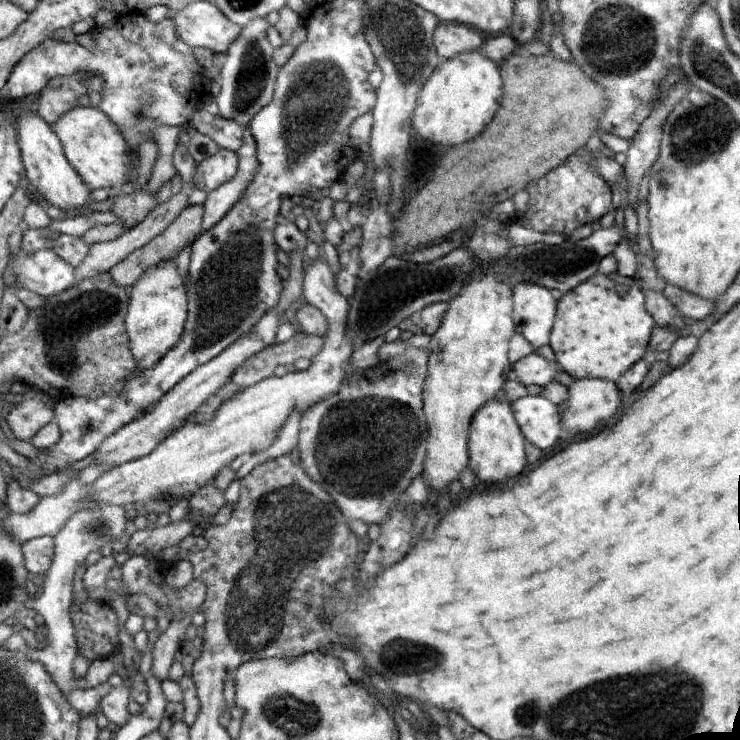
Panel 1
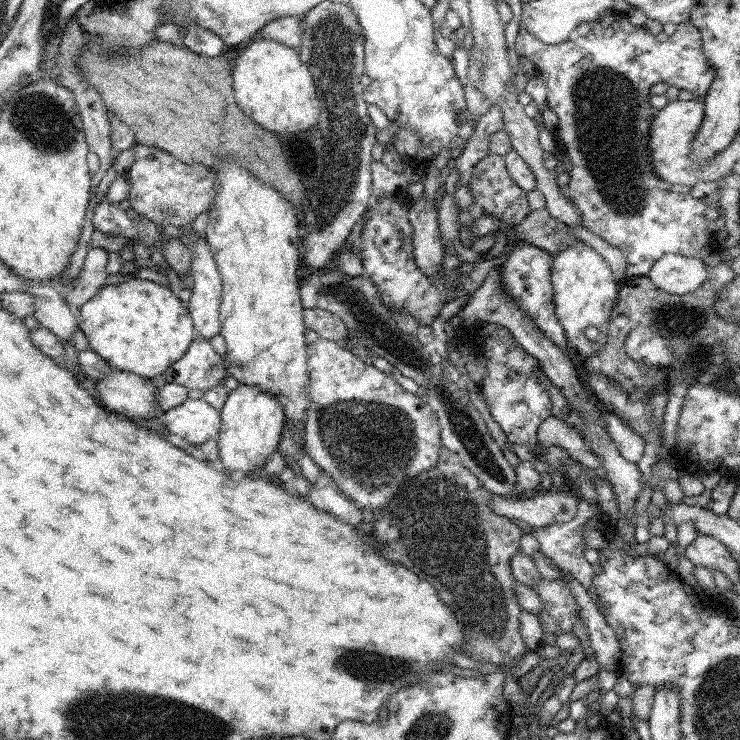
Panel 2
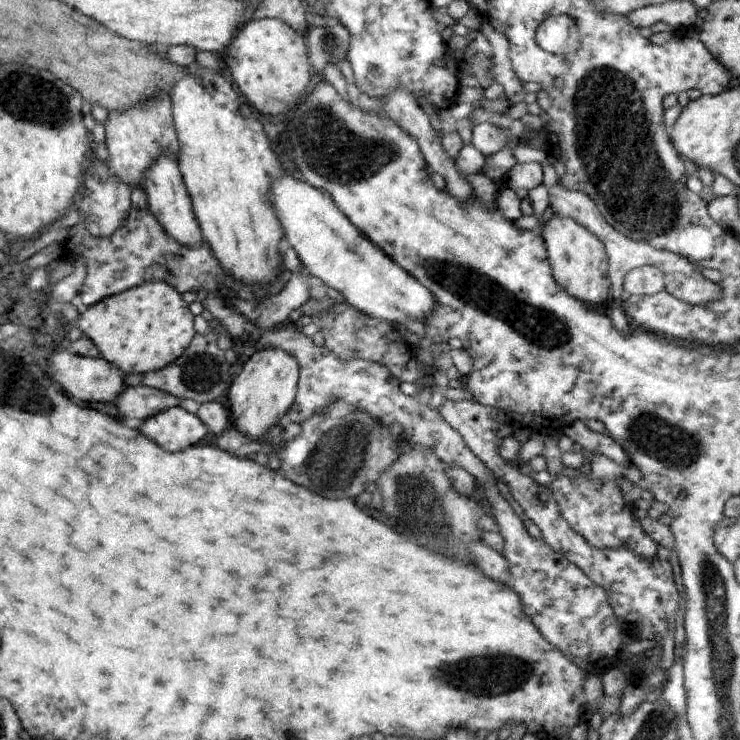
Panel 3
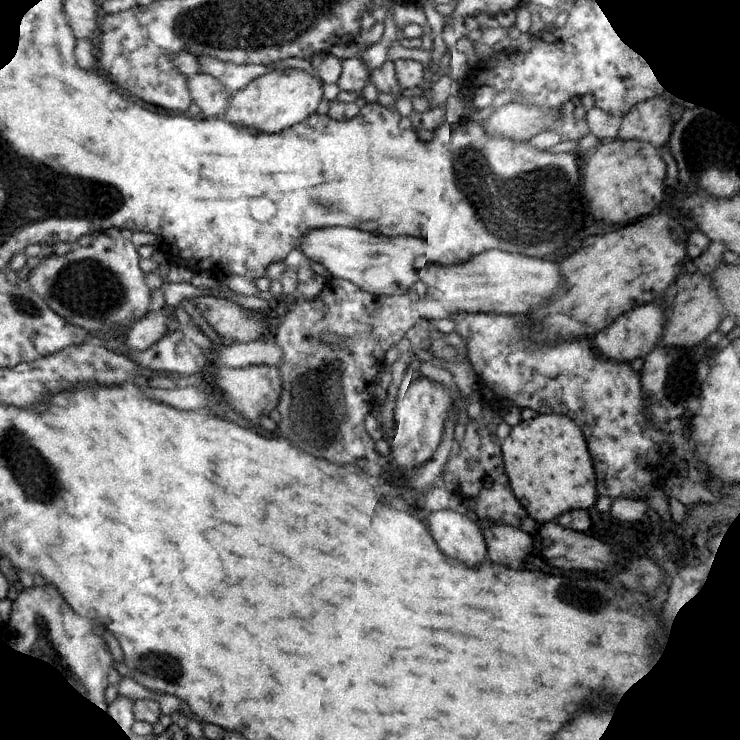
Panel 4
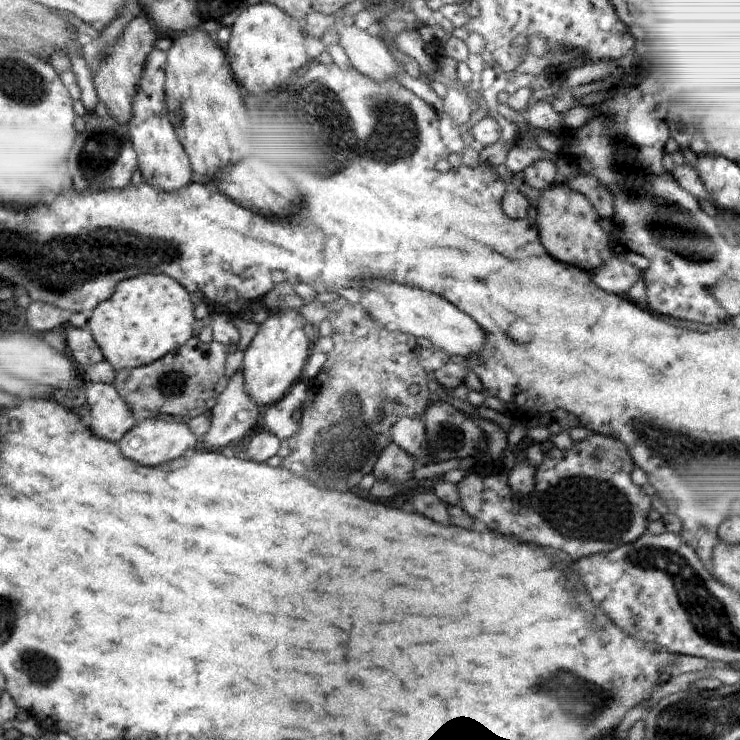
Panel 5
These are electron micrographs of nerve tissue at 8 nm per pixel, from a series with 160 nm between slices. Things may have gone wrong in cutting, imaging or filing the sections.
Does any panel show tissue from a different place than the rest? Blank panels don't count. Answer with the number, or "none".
none

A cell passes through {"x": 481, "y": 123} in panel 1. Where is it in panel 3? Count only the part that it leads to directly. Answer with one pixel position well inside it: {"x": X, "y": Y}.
{"x": 269, "y": 61}

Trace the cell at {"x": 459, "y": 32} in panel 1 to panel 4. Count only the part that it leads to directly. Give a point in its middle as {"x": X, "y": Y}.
{"x": 649, "y": 122}

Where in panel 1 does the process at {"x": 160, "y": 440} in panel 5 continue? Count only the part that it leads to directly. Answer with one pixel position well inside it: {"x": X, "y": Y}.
{"x": 539, "y": 420}

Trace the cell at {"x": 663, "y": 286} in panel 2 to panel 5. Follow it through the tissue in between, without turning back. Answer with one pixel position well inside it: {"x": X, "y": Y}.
{"x": 618, "y": 277}

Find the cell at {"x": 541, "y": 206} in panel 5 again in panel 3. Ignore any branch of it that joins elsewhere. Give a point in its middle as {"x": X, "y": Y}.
{"x": 579, "y": 262}

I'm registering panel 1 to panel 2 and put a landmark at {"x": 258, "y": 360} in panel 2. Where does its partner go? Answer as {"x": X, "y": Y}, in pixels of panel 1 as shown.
{"x": 481, "y": 360}

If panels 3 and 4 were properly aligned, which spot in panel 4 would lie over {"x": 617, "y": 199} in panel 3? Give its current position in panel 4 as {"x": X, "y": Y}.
{"x": 269, "y": 41}

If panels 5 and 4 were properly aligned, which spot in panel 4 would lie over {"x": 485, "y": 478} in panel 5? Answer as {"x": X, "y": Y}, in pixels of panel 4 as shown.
{"x": 190, "y": 339}

